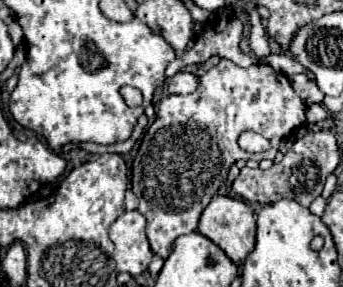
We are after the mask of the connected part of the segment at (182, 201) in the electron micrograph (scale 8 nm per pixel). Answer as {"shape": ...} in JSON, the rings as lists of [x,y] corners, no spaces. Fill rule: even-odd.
{"shape":[[[220,60],[212,70],[208,70],[202,78],[198,88],[192,94],[186,96],[166,96],[160,102],[160,110],[156,114],[156,120],[146,130],[142,144],[138,148],[138,154],[132,164],[132,192],[138,194],[140,206],[138,212],[146,216],[146,236],[150,240],[150,248],[156,256],[162,260],[168,258],[172,250],[172,242],[182,236],[190,234],[198,226],[198,218],[210,198],[218,192],[220,184],[226,182],[228,170],[236,160],[264,160],[264,158],[276,158],[278,144],[282,138],[286,138],[296,128],[304,126],[306,118],[306,104],[300,100],[300,96],[292,90],[292,84],[286,74],[274,70],[266,64],[256,64],[250,68],[240,68],[230,60]],[[244,130],[252,130],[262,134],[270,140],[270,150],[262,154],[250,154],[244,152],[238,146],[238,136]]]}

